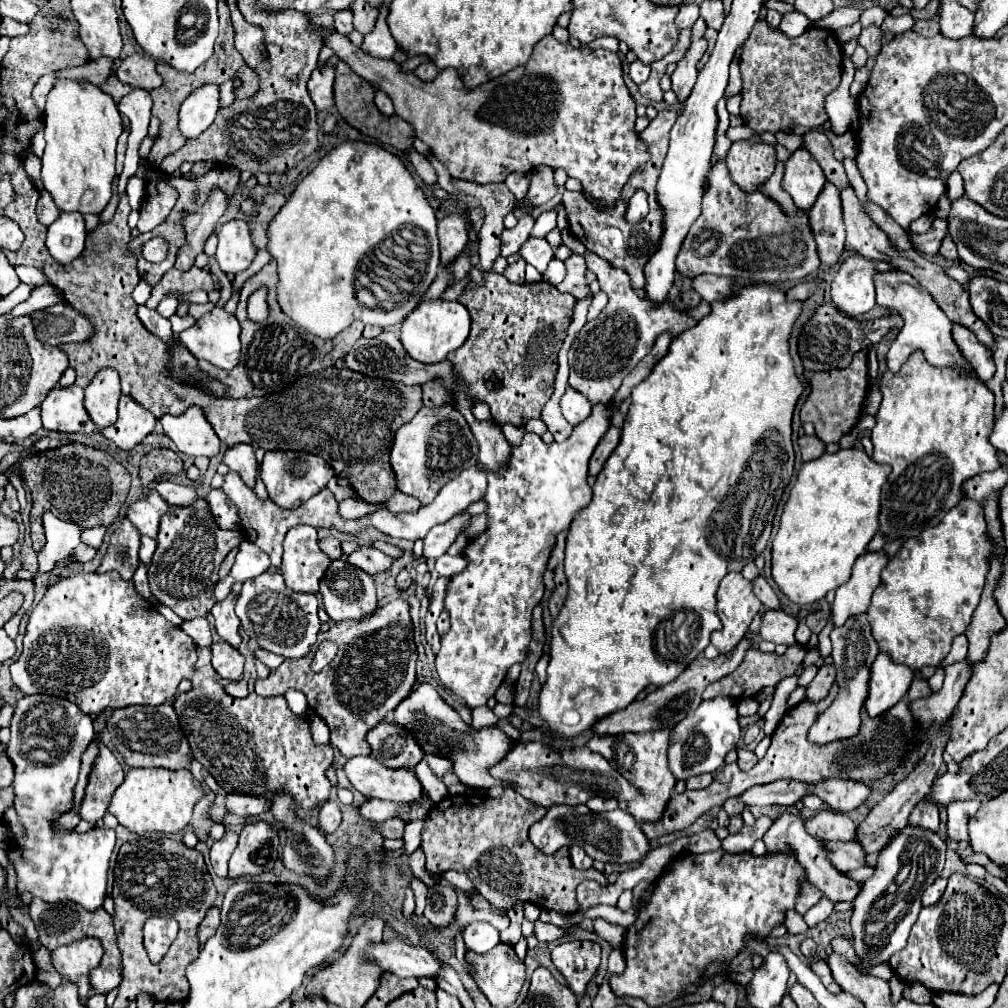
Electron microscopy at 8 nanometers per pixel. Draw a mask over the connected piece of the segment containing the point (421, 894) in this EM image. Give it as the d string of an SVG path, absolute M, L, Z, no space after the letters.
M411 878L409 886L411 886L413 894L415 894L415 904L417 904L415 916L421 918L423 916L423 910L425 910L425 900L427 900L427 886L419 878Z

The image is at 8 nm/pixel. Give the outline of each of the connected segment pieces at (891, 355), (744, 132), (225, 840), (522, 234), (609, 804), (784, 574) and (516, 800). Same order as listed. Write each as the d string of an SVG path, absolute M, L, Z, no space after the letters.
M891 270L891 272L879 272L875 276L875 288L877 288L877 304L893 308L903 318L903 328L897 334L895 342L891 344L891 350L887 352L887 368L889 372L899 372L903 364L907 362L907 356L921 348L925 352L925 358L933 366L953 366L953 368L971 368L971 364L965 362L961 356L957 344L951 338L951 320L943 316L943 310L931 300L931 294L907 272Z
M744 124L736 127L730 126L725 134L726 137L732 142L736 142L742 139L749 139L754 135L754 132L748 126L743 125Z
M225 832L225 836L211 846L211 864L217 872L217 876L221 876L221 878L227 878L227 864L229 864L231 852L235 850L237 838L239 836L235 832Z
M531 212L523 214L523 218L519 218L519 224L511 230L505 230L501 234L501 256L507 258L515 252L519 252L519 248L527 242L527 238L531 236L531 230L535 226L535 218Z
M595 796L591 800L587 800L587 806L593 810L593 812L609 812L609 810L615 810L619 806L619 802L615 798L601 798L601 796Z
M849 448L833 454L823 454L817 460L805 462L797 482L781 514L781 526L773 540L773 578L777 586L795 604L809 604L823 598L829 590L841 586L849 576L855 560L865 552L871 538L879 532L881 488L887 482L889 468L871 460L865 450Z
M507 788L501 798L469 792L449 794L439 804L433 804L425 820L421 834L421 850L427 856L425 868L441 874L447 870L465 872L473 880L475 890L499 908L511 908L523 900L545 910L573 914L579 908L575 900L577 886L583 880L607 884L607 876L595 868L577 870L569 860L569 848L561 848L551 856L539 852L529 840L529 826L541 820L543 814L543 806L523 800L513 788Z

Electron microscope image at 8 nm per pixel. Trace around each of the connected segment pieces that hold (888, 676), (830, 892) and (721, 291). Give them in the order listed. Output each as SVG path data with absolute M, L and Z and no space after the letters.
M881 652L871 666L869 680L869 696L867 696L867 712L869 716L879 716L885 710L893 708L909 690L913 680L913 670L907 666L899 666Z
M781 810L777 820L771 824L771 828L767 830L767 834L763 836L763 842L767 846L769 852L777 852L777 850L793 850L799 864L807 870L807 878L811 884L815 884L823 896L827 896L831 902L841 902L841 900L855 900L855 896L859 894L859 884L857 880L845 876L843 872L839 872L829 860L827 860L827 846L815 838L811 838L807 834L807 830L803 828L803 820L799 816L795 816L793 812Z
M703 274L703 276L691 278L691 288L705 302L715 302L731 296L731 286L733 286L733 278L723 278L715 274Z

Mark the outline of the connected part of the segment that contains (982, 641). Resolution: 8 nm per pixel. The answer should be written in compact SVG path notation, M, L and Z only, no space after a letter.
M993 560L991 570L987 574L987 582L985 582L985 590L983 590L979 608L975 610L973 622L965 632L967 640L969 640L969 654L967 654L969 662L979 662L989 648L989 636L1005 626L1005 620L999 614L999 608L993 600L993 588L997 584L999 574L1001 574L1001 564L999 564L999 560Z

